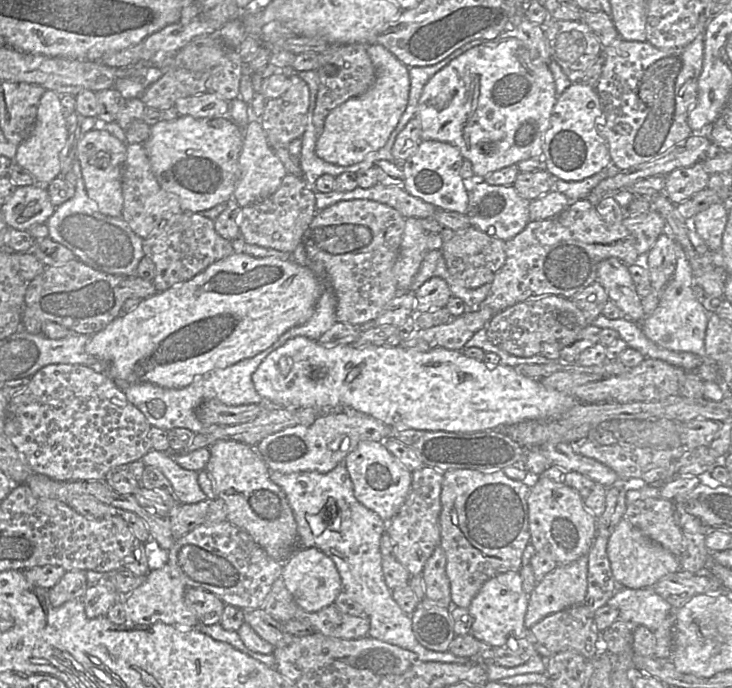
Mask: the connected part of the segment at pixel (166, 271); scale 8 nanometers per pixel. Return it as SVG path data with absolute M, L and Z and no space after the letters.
M183 212L169 229L144 239L142 247L145 255L155 264L152 283L158 293L192 279L211 264L233 253L232 241L217 233L214 220L191 212Z

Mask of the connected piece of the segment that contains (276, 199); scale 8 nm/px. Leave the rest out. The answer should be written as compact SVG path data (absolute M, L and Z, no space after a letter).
M286 174L279 188L270 196L242 207L240 233L247 244L293 252L317 213L316 190L302 176Z

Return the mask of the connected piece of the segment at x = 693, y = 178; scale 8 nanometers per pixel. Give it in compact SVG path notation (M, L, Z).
M702 160L689 167L677 168L665 178L664 193L677 205L707 188L709 175L704 170Z

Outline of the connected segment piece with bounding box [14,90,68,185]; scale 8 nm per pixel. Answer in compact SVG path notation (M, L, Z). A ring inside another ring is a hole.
M52 90L42 95L34 127L29 136L18 145L14 162L28 170L39 185L48 185L61 176L61 155L68 140L66 117L63 114L61 96Z

